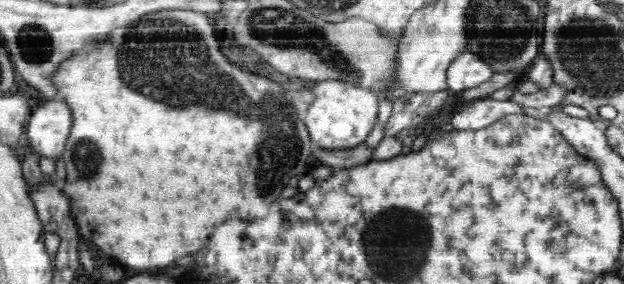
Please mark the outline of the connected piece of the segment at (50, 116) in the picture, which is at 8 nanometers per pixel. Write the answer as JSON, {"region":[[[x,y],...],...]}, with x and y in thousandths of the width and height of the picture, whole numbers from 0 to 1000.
{"region":[[[82,352],[50,394],[37,496],[64,553],[88,563],[103,539],[114,458],[114,391],[99,356]]]}

